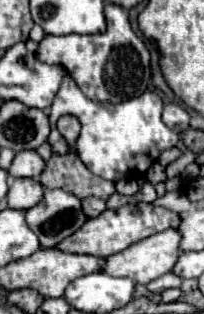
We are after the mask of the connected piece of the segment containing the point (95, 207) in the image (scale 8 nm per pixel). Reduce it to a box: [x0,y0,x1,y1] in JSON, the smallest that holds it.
[82,198,106,218]

